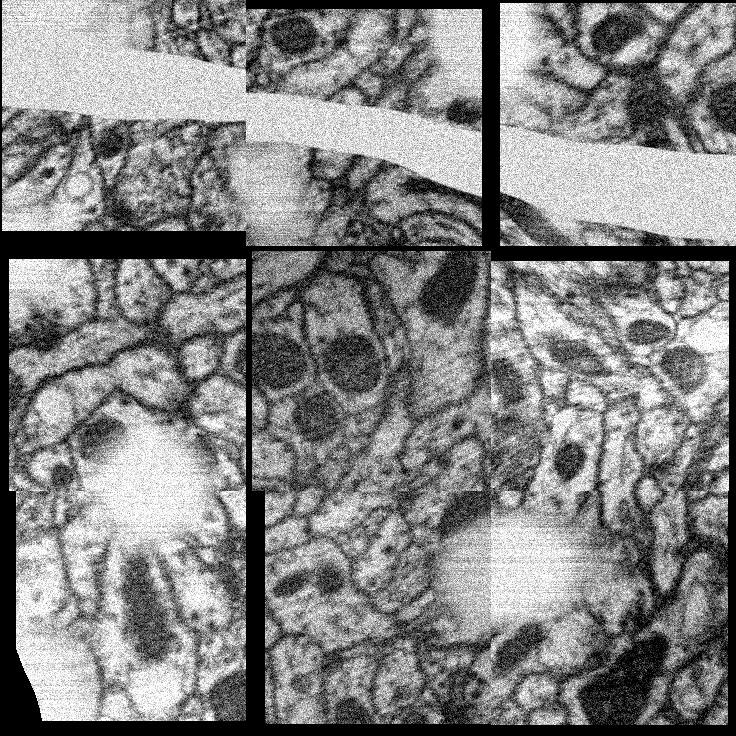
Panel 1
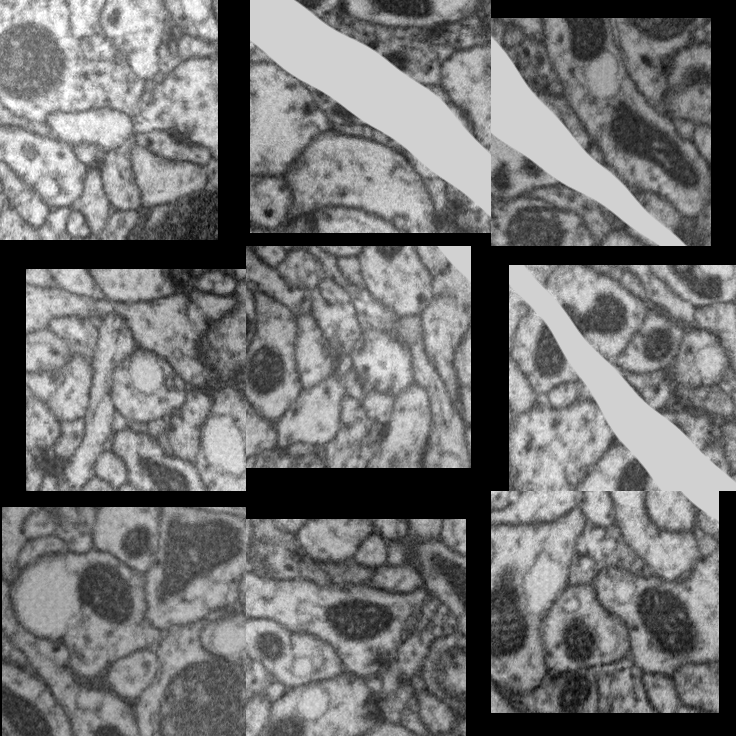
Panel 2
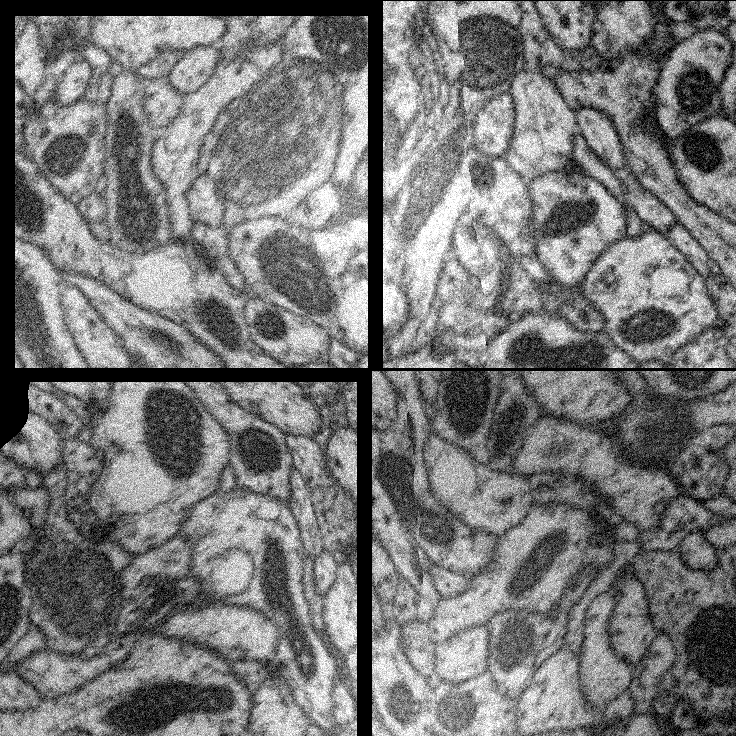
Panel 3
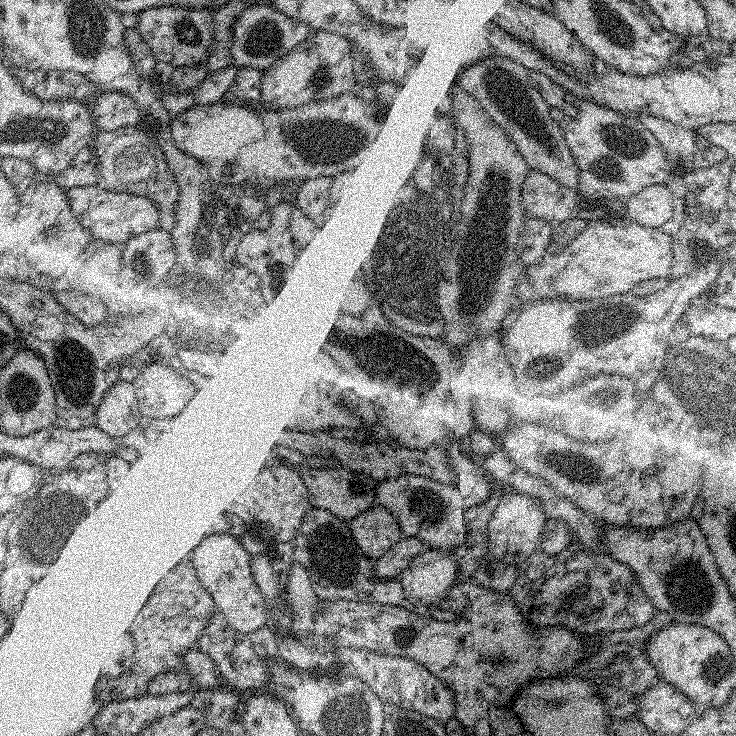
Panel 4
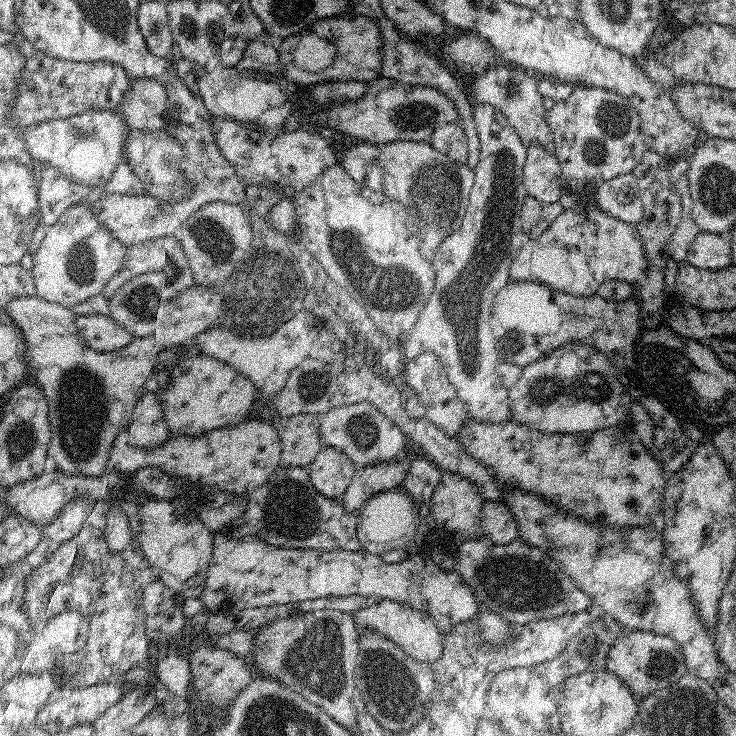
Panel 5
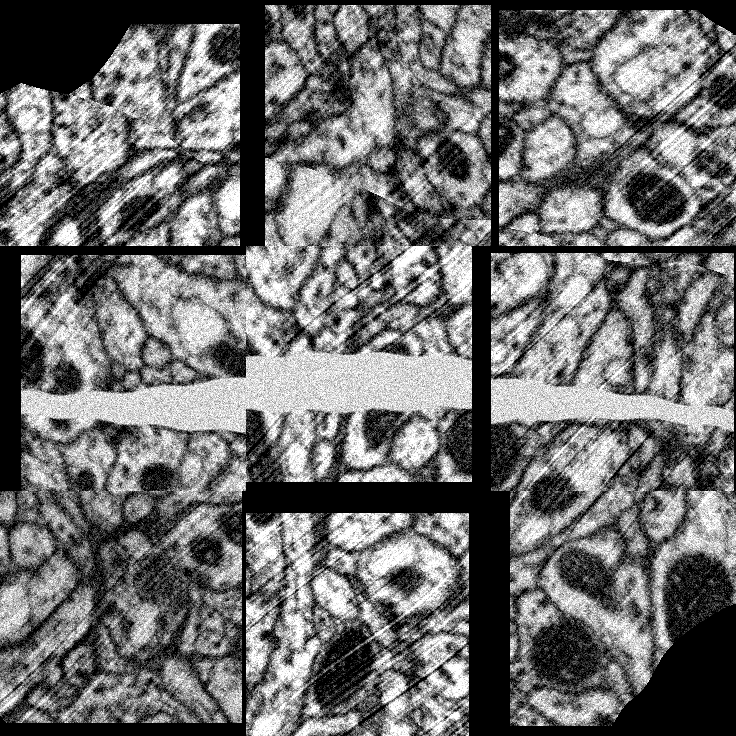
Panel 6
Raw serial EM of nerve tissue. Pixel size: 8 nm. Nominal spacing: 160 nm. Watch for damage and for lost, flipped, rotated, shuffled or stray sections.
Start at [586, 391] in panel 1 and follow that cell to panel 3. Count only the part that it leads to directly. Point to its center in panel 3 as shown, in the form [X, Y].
[281, 137]

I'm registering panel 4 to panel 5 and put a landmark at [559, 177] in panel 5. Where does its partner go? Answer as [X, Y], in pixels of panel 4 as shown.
[565, 192]

